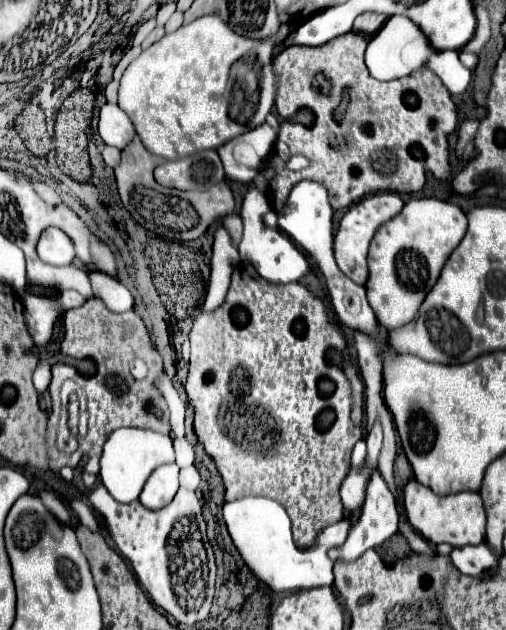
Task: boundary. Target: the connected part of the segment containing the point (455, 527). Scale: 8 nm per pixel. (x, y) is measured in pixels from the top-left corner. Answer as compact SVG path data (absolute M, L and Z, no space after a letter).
M408 480L404 486L402 504L410 526L420 532L432 544L450 544L450 546L476 546L486 538L486 512L478 492L458 492L448 496L438 496L430 488L422 486L416 480Z

